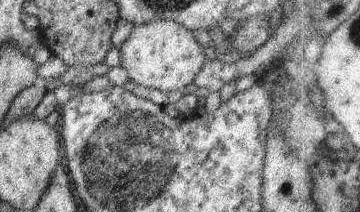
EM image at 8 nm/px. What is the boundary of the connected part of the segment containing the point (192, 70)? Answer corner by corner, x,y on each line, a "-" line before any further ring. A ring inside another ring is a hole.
154,21
134,26
119,50
120,66
124,67
132,81
166,92
184,92
207,62
205,49
196,41
194,33
174,21

